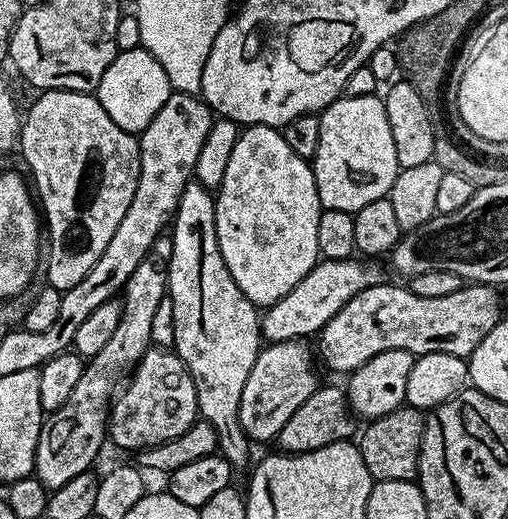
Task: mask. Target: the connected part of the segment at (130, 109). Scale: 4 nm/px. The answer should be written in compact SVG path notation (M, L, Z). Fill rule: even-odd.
M141 47L117 52L110 67L106 67L106 75L102 75L102 83L98 83L94 96L102 103L106 115L110 115L110 119L114 119L122 131L139 135L151 123L154 115L162 111L162 103L166 103L173 92L170 79L166 79L166 71L162 71L162 63L158 63L154 55Z

